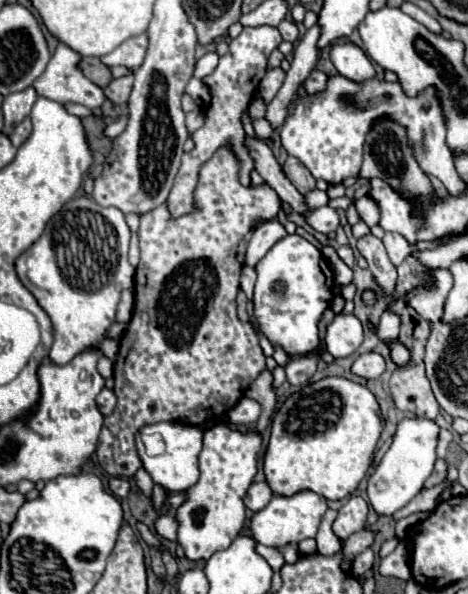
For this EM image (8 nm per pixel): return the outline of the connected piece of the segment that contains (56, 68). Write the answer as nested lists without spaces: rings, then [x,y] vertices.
[[[58,43],[44,73],[34,81],[38,95],[58,103],[80,103],[90,109],[100,109],[106,101],[104,91],[84,77],[80,71],[82,57],[68,45]]]

